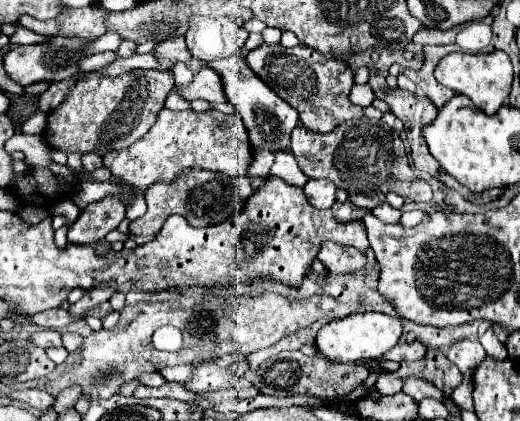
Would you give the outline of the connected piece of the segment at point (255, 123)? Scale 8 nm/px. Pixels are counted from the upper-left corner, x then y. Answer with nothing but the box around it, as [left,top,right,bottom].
[208,56,300,154]

